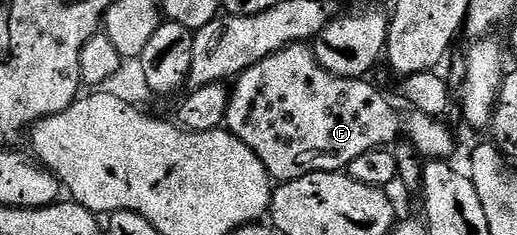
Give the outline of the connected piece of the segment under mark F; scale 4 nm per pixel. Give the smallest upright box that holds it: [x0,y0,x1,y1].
[224,42,457,183]

